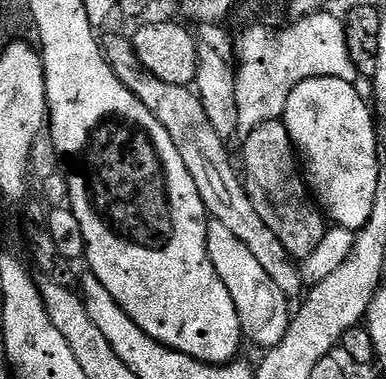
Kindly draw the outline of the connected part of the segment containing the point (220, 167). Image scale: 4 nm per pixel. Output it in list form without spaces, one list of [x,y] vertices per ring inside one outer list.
[[[111,36],[108,40],[102,41],[103,55],[111,63],[111,68],[125,82],[149,110],[169,130],[169,138],[173,138],[173,146],[177,146],[177,151],[181,153],[181,159],[185,161],[185,166],[189,170],[189,175],[193,177],[193,183],[197,185],[197,190],[201,194],[201,202],[205,202],[207,215],[216,224],[229,226],[229,231],[236,238],[241,238],[245,242],[245,247],[261,262],[261,267],[268,272],[269,278],[281,286],[281,290],[289,298],[302,297],[305,292],[305,280],[301,275],[300,265],[292,257],[285,246],[281,246],[281,241],[277,239],[277,234],[265,226],[265,222],[258,216],[257,209],[253,202],[249,202],[246,183],[241,179],[240,173],[231,165],[231,156],[227,153],[228,145],[213,130],[213,122],[209,122],[209,114],[205,114],[205,106],[201,106],[198,96],[190,87],[182,88],[169,82],[161,82],[149,70],[143,68],[143,64],[137,58],[134,43],[123,36]]]

